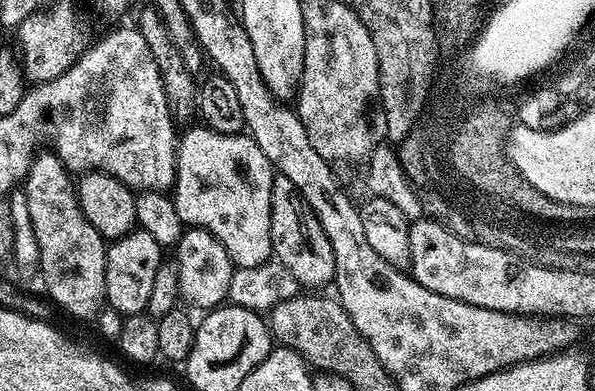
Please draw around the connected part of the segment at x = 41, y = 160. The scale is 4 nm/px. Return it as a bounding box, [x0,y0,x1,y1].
[21,151,108,318]

